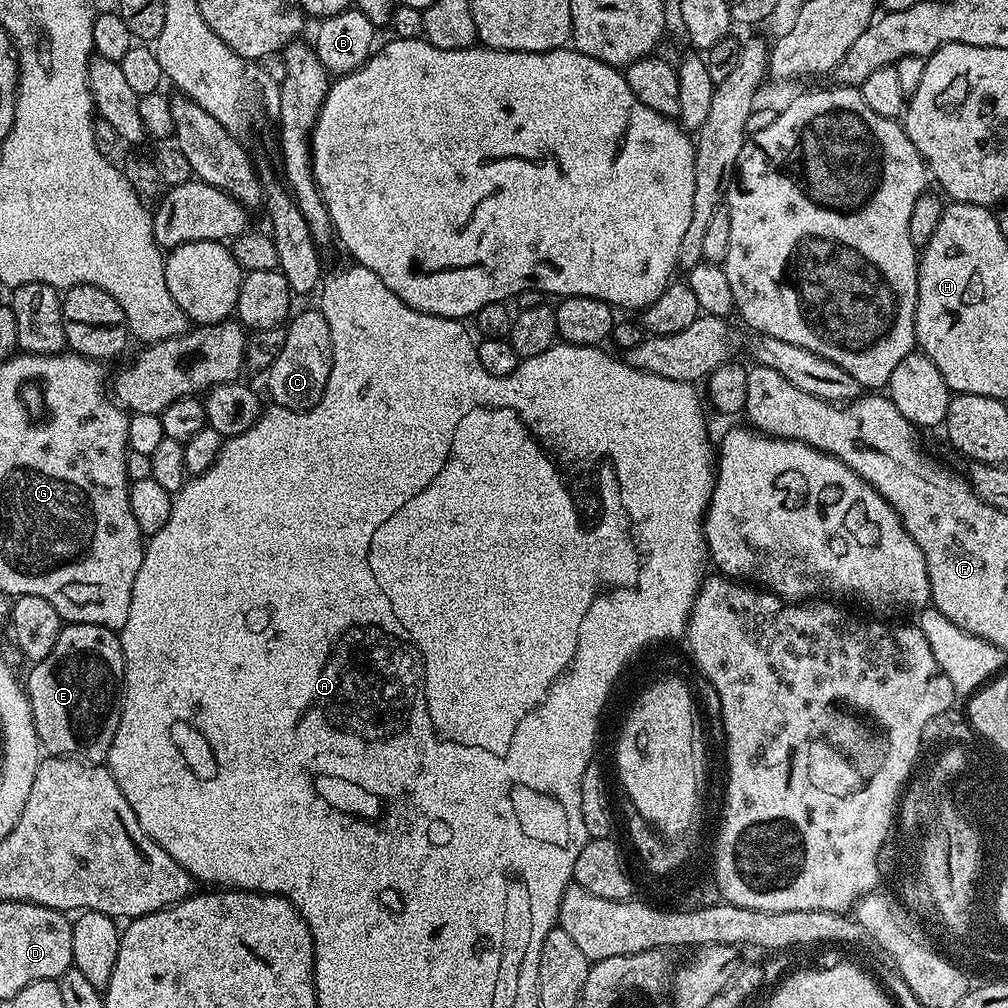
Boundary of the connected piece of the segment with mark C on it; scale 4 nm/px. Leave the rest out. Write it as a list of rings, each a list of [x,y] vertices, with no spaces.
[[[318,310],[298,312],[287,321],[286,346],[282,346],[282,351],[274,358],[266,377],[268,376],[268,392],[272,395],[271,403],[295,412],[306,412],[324,397],[326,382],[330,378],[332,327]]]

